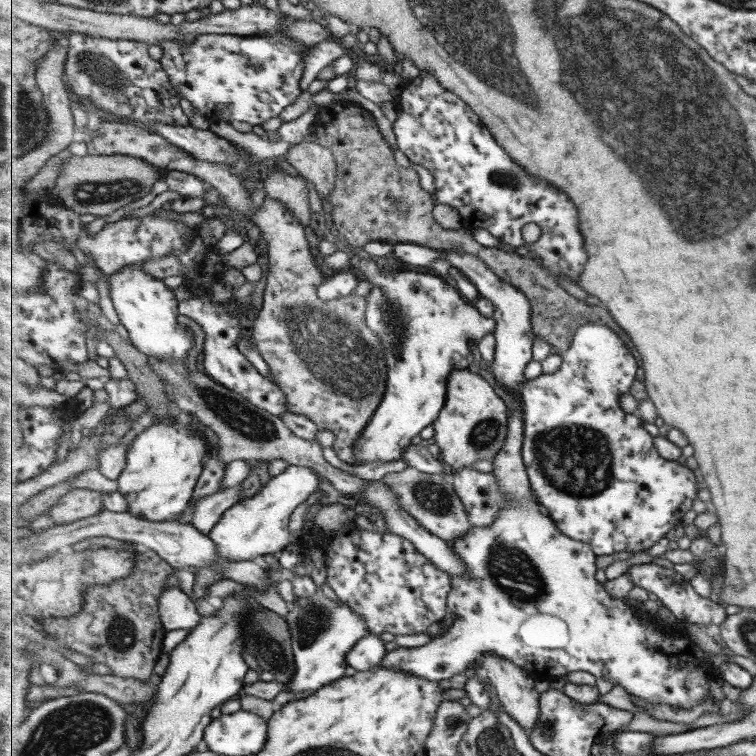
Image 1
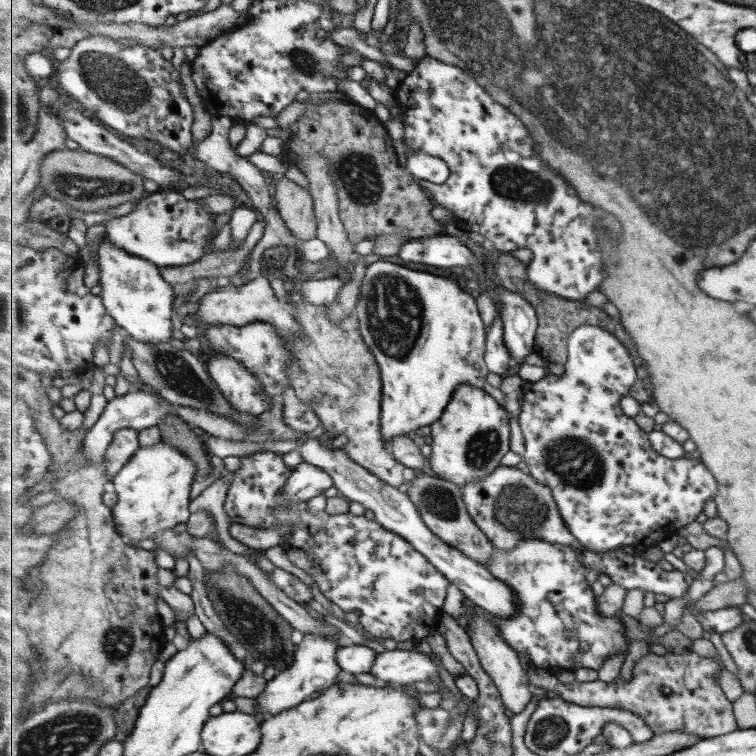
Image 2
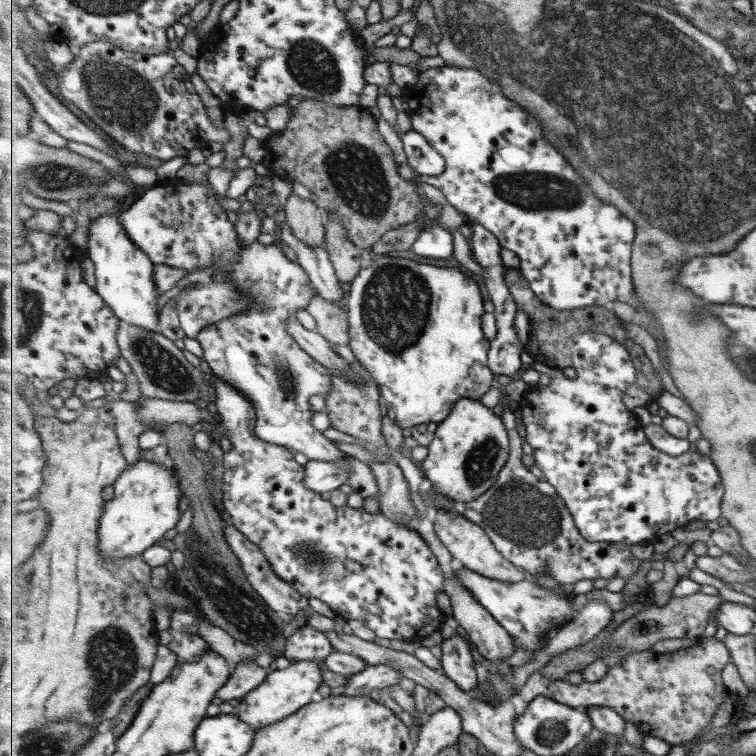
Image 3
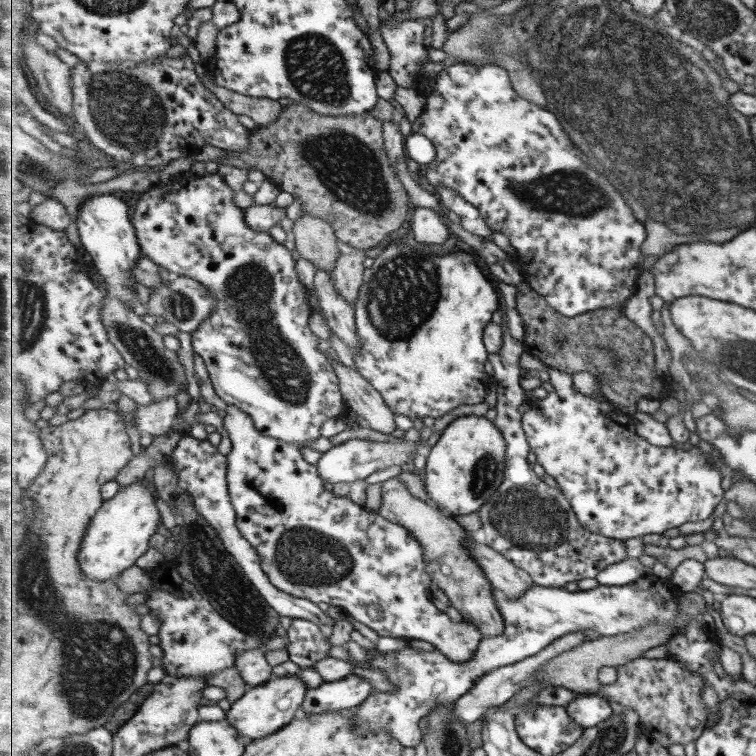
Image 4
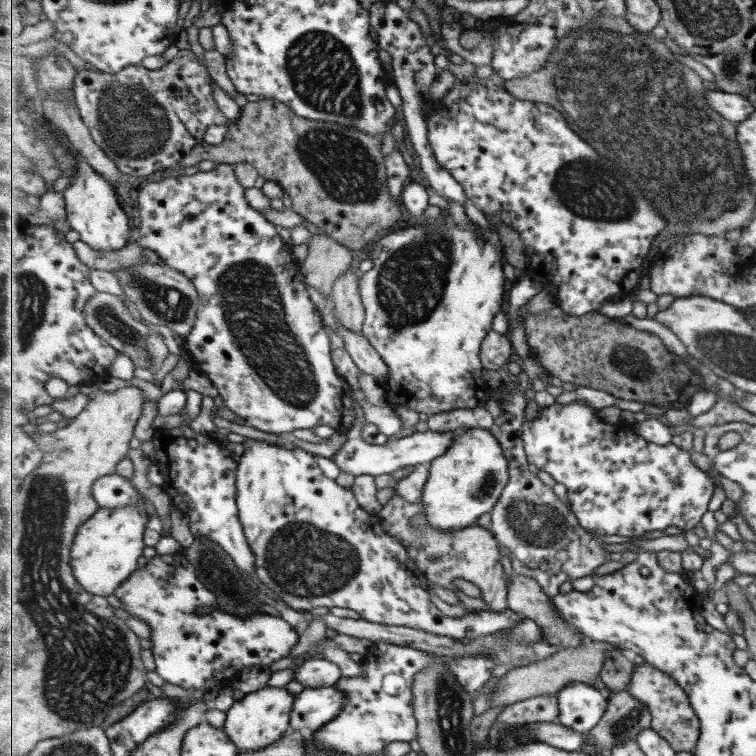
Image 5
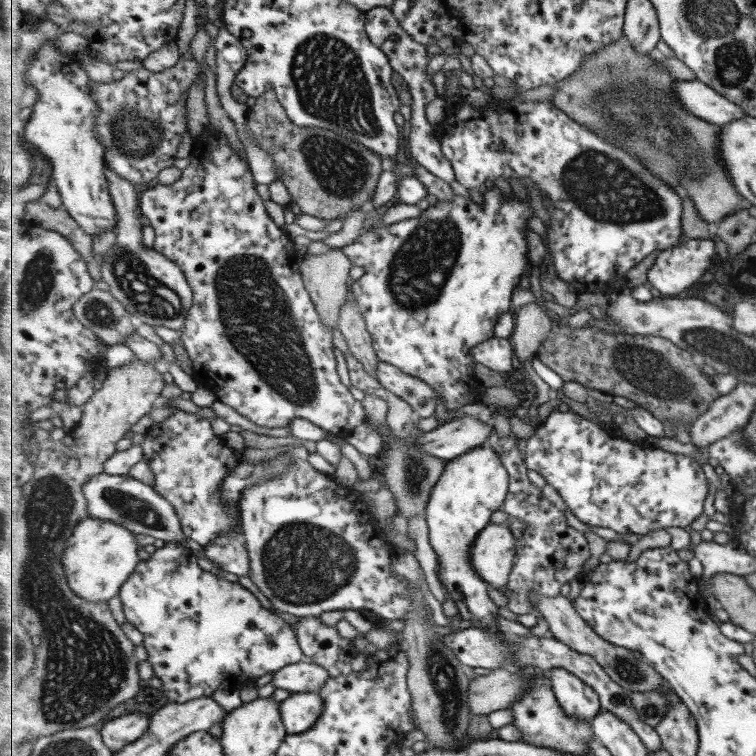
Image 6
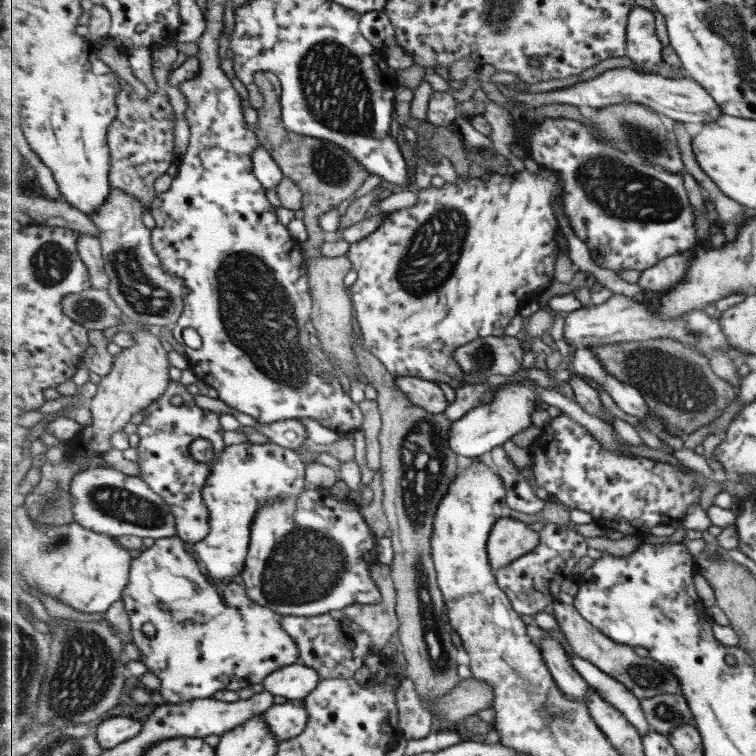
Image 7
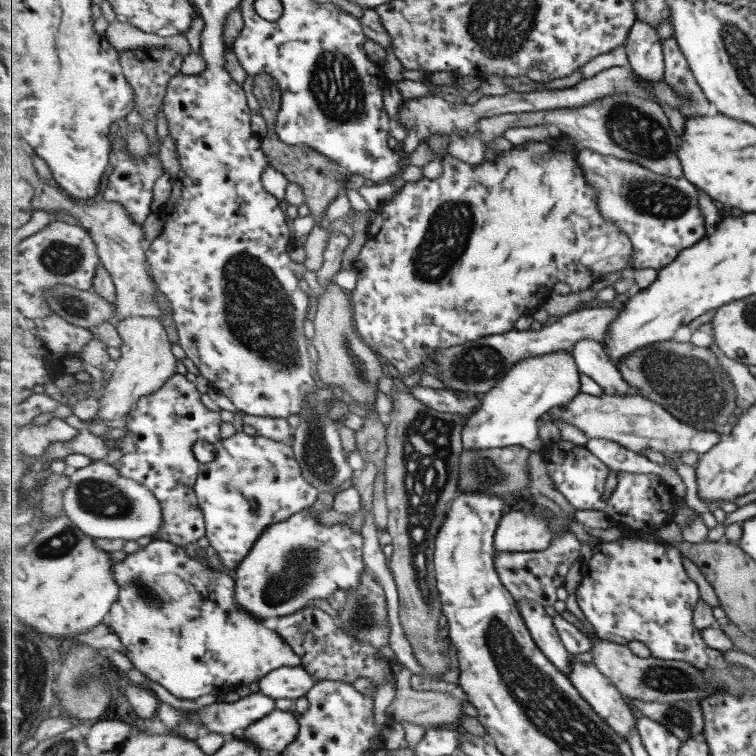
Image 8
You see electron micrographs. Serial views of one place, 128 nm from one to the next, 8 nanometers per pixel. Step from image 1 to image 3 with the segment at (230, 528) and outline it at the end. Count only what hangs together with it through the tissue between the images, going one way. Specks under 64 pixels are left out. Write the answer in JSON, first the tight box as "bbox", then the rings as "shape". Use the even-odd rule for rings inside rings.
{"bbox":[304,460,351,494],"shape":[[[308,460],[304,464],[305,484],[313,492],[325,494],[337,490],[339,486],[349,482],[351,470],[347,464],[335,464],[325,460]]]}

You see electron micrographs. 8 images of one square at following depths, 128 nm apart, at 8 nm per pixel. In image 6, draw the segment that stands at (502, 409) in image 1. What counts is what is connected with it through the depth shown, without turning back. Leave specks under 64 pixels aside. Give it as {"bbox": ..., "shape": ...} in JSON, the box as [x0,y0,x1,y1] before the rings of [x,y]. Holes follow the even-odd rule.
{"bbox":[425,442,510,638],"shape":[[[488,442],[447,461],[441,480],[437,483],[425,519],[429,528],[429,543],[438,556],[438,575],[449,597],[456,603],[462,619],[480,622],[478,627],[488,630],[496,638],[503,636],[503,627],[497,626],[497,604],[489,598],[484,577],[473,568],[473,545],[485,527],[491,523],[493,512],[501,510],[508,498],[510,476],[496,448]]]}

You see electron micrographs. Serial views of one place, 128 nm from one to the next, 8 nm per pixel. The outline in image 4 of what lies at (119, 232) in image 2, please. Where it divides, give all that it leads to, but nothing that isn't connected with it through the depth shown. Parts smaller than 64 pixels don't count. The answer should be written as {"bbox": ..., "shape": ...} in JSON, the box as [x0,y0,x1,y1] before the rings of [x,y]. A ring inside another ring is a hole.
{"bbox":[132,173,347,446],"shape":[[[217,173],[203,176],[203,178],[197,178],[197,176],[189,178],[189,174],[187,174],[183,178],[183,182],[168,182],[162,185],[155,183],[148,191],[141,194],[132,215],[132,222],[136,226],[143,255],[148,256],[153,262],[165,268],[171,275],[187,276],[201,282],[209,289],[209,293],[213,297],[217,297],[217,310],[213,310],[213,314],[209,314],[205,318],[205,322],[191,334],[191,345],[193,351],[203,358],[211,383],[219,398],[223,399],[224,402],[237,405],[252,416],[256,427],[265,436],[305,446],[307,442],[315,442],[317,438],[321,438],[325,421],[340,418],[347,411],[340,377],[337,376],[336,369],[333,368],[329,358],[325,356],[325,352],[321,350],[321,338],[315,336],[309,328],[309,318],[315,310],[311,303],[310,293],[301,284],[301,278],[295,270],[295,264],[297,264],[296,252],[287,250],[283,243],[279,244],[279,242],[273,240],[268,232],[255,232],[245,222],[246,210],[241,210],[241,208],[235,206],[235,202],[233,202],[234,194],[233,190],[227,186],[227,182]]]}

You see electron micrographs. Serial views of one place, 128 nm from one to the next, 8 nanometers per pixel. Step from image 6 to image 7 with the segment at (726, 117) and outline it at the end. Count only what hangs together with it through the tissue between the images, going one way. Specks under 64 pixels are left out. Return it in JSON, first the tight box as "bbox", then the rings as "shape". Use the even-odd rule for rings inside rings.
{"bbox":[513,68,724,124],"shape":[[[613,68],[609,69],[593,79],[587,81],[577,82],[577,84],[563,89],[553,90],[549,92],[537,92],[537,93],[516,93],[513,94],[515,101],[519,102],[519,105],[525,107],[538,107],[542,104],[569,104],[573,106],[592,106],[596,109],[605,108],[605,106],[611,106],[615,104],[625,103],[627,101],[633,103],[641,103],[647,105],[663,116],[667,116],[673,120],[681,120],[685,123],[702,123],[710,124],[715,120],[719,120],[721,115],[724,114],[723,109],[719,107],[715,98],[711,96],[711,93],[701,86],[695,79],[689,76],[681,77],[680,79],[666,78],[655,73],[641,73],[631,68]]]}

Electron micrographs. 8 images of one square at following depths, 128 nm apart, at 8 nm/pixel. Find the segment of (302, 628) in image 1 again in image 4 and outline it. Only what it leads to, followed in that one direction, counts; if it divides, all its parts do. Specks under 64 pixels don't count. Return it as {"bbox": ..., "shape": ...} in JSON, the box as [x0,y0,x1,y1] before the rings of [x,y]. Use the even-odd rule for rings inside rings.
{"bbox":[226,674,310,742],"shape":[[[298,674],[292,676],[274,677],[260,686],[247,688],[245,694],[231,704],[226,718],[245,735],[247,742],[260,740],[267,735],[280,731],[300,715],[305,697],[310,691]]]}

